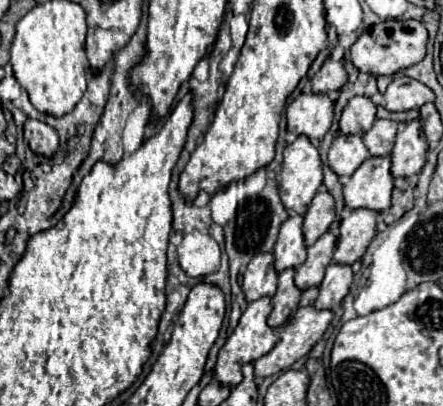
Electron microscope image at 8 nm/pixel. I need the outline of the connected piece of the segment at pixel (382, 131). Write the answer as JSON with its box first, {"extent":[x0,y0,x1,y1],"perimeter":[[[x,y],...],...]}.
{"extent":[362,119,396,157],"perimeter":[[[378,119],[362,139],[372,157],[388,157],[394,147],[394,137],[396,137],[396,123]]]}

